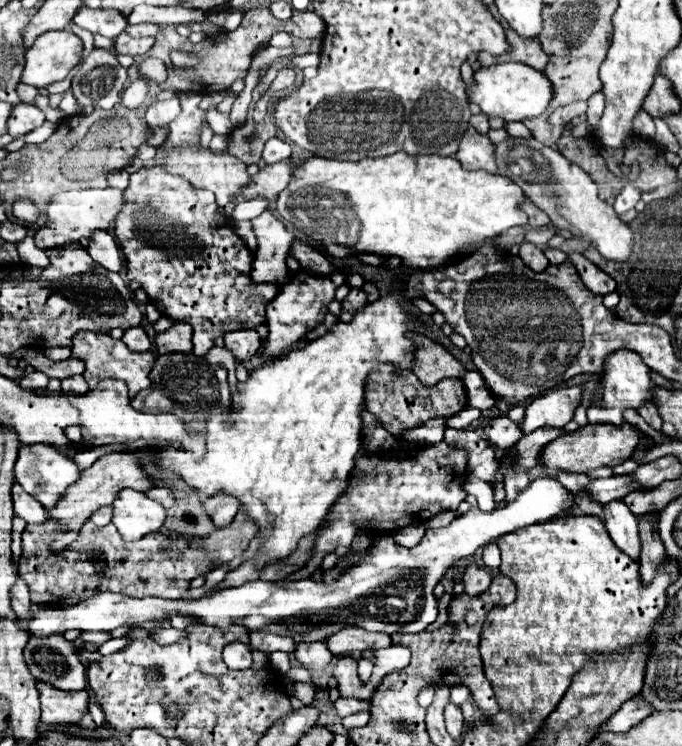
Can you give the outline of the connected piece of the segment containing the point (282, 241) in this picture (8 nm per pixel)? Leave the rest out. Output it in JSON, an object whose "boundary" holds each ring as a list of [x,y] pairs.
{"boundary":[[[269,210],[253,218],[251,222],[259,242],[251,268],[251,280],[257,284],[267,282],[267,284],[283,286],[289,280],[289,270],[285,266],[285,260],[289,256],[295,236]]]}

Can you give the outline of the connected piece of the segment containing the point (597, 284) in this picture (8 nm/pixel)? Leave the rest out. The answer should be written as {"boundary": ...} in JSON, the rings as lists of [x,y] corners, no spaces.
{"boundary":[[[571,252],[569,254],[569,260],[575,264],[583,284],[587,286],[589,292],[593,294],[599,294],[599,296],[605,296],[609,292],[615,290],[615,280],[611,276],[607,276],[605,272],[601,272],[593,262],[589,262],[583,254],[577,254],[577,252]]]}

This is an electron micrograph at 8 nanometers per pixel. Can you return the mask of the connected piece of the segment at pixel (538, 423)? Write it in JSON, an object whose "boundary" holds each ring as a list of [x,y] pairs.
{"boundary":[[[581,386],[573,388],[557,388],[551,390],[539,398],[535,398],[531,404],[527,404],[525,418],[519,422],[519,428],[523,434],[529,434],[531,430],[551,426],[551,428],[563,428],[573,418],[573,414],[581,400]]]}

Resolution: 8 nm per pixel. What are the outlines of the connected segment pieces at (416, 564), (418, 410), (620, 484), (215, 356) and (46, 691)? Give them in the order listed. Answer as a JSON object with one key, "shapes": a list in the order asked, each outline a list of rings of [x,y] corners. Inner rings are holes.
{"shapes":[[[[537,478],[533,480],[523,494],[515,502],[509,502],[505,508],[497,508],[491,512],[483,512],[477,506],[471,506],[469,512],[455,518],[447,532],[441,528],[427,529],[421,542],[407,550],[393,542],[391,536],[377,538],[371,554],[365,560],[359,560],[355,566],[347,568],[339,580],[333,584],[313,582],[313,580],[279,580],[279,582],[245,582],[237,588],[221,588],[213,590],[195,600],[165,600],[165,598],[129,598],[125,594],[103,592],[89,600],[83,600],[69,608],[45,608],[35,614],[27,630],[29,634],[51,636],[63,634],[67,630],[93,632],[103,630],[111,632],[125,624],[135,624],[147,628],[153,622],[169,622],[173,628],[189,628],[189,626],[213,626],[221,630],[229,630],[231,626],[243,626],[247,632],[273,632],[273,626],[279,626],[279,636],[291,636],[295,642],[317,642],[327,638],[333,632],[317,632],[313,626],[329,626],[331,630],[339,630],[345,626],[343,622],[359,616],[373,616],[383,622],[407,624],[415,622],[423,616],[423,630],[435,622],[437,618],[437,600],[433,596],[433,586],[441,580],[441,576],[451,568],[451,564],[459,558],[469,558],[477,552],[477,548],[487,542],[515,532],[519,528],[549,522],[557,514],[569,510],[573,506],[573,494],[561,486],[555,478]]],[[[383,366],[383,370],[375,370],[367,384],[367,410],[377,418],[377,422],[393,436],[399,436],[405,430],[413,430],[423,426],[433,418],[449,418],[467,406],[465,386],[457,378],[447,378],[435,386],[423,386],[413,372],[401,374],[395,378],[391,374],[391,366]]],[[[611,476],[611,478],[599,478],[593,480],[589,484],[589,492],[593,494],[593,498],[601,504],[607,504],[611,500],[617,500],[633,490],[643,490],[641,486],[631,484],[631,480],[627,476]]],[[[213,346],[213,350],[209,350],[209,354],[207,354],[207,360],[211,362],[211,364],[217,364],[217,366],[223,366],[225,370],[227,370],[227,382],[229,382],[229,388],[231,388],[231,396],[237,392],[235,388],[237,388],[237,378],[235,378],[235,356],[223,346],[223,348],[219,348],[219,346]]],[[[37,682],[37,690],[41,698],[41,718],[45,724],[79,722],[87,712],[89,694],[85,690],[55,690],[55,686],[47,686],[47,682]]]]}

